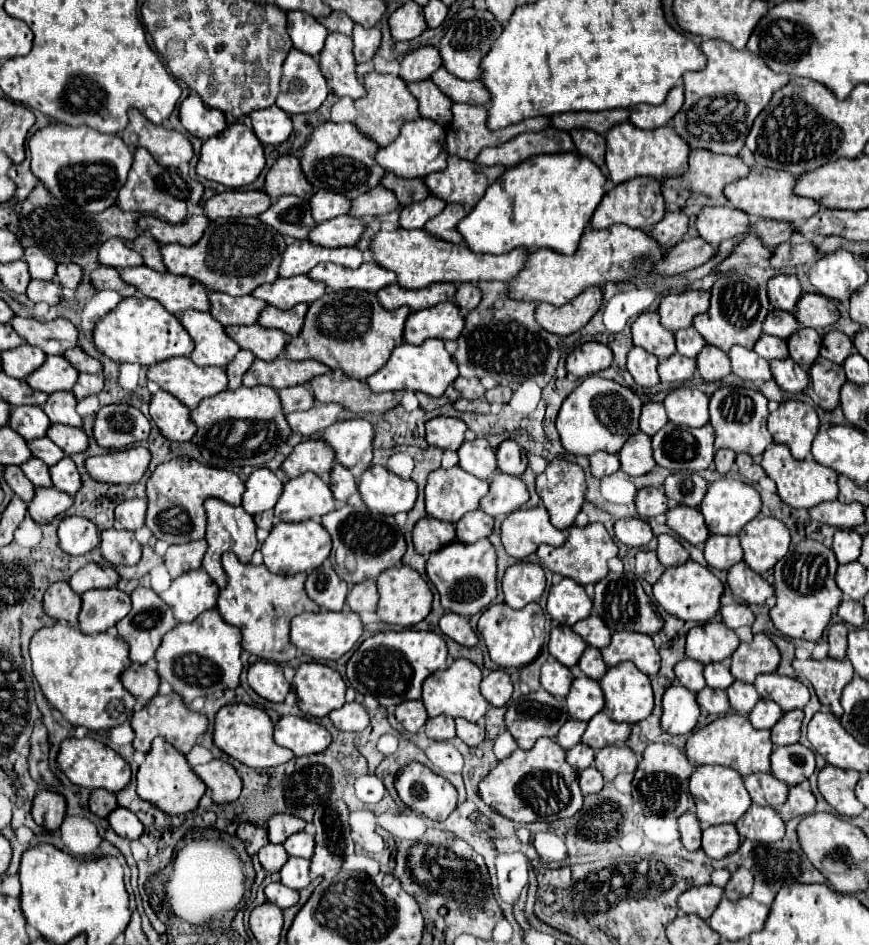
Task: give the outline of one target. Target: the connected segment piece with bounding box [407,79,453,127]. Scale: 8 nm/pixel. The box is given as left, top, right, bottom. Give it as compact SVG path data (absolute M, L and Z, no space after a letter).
M431 79L411 83L407 85L413 97L419 101L419 115L425 119L431 119L439 125L449 125L451 123L451 99L439 93L437 85L431 85Z

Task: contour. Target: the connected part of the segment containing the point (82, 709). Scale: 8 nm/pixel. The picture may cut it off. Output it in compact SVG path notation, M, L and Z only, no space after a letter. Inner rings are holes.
M55 623L31 637L31 661L45 699L69 723L101 731L113 729L133 715L135 697L121 683L121 673L129 667L129 645L123 639L109 633L85 635L65 623Z

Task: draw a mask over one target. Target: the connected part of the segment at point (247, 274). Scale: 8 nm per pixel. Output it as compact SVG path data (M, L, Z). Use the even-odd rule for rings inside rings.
M241 217L241 219L219 219L209 223L209 227L205 229L203 237L199 239L199 243L185 247L185 245L161 245L161 255L165 261L165 267L169 273L173 275L187 275L199 283L203 283L209 291L221 291L227 293L231 297L239 297L239 295L249 295L255 287L263 285L263 283L271 283L277 279L277 271L279 271L279 263L281 263L281 255L285 251L285 239L281 237L279 231L263 225L257 217ZM263 247L267 247L267 263L255 263L255 251L261 251Z

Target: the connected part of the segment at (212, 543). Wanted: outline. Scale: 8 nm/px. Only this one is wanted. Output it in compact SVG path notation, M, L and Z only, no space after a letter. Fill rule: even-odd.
M206 499L205 511L207 515L207 530L205 539L209 543L209 549L203 557L203 569L211 575L211 579L223 589L225 587L225 571L221 569L221 555L225 551L233 551L239 561L243 563L249 563L251 561L251 555L253 551L257 549L257 539L255 539L255 523L253 523L253 517L249 513L245 513L243 507L233 507L233 505L227 505L225 501L221 499Z

